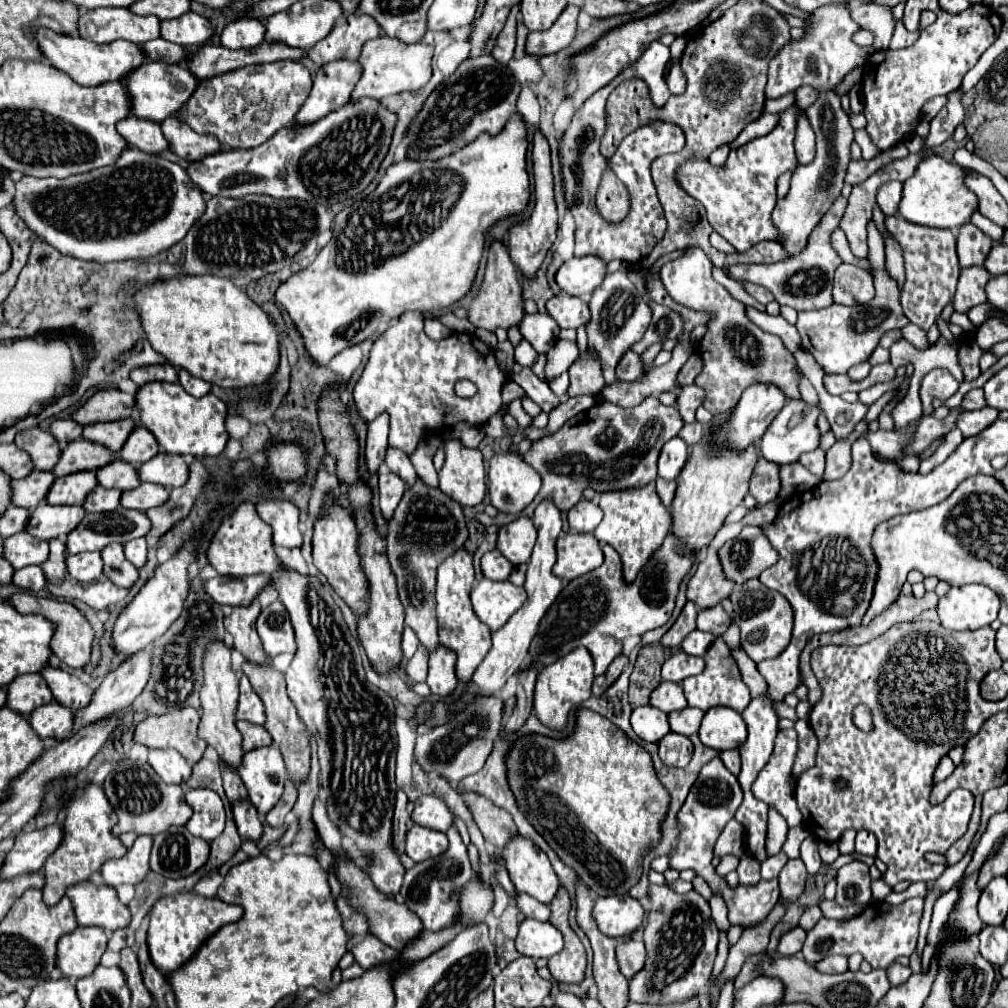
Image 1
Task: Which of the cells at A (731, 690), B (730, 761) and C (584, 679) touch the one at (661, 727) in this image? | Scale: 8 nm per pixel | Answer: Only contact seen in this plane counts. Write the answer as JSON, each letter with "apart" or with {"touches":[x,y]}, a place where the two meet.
{"A":"apart","B":"apart","C":"apart"}

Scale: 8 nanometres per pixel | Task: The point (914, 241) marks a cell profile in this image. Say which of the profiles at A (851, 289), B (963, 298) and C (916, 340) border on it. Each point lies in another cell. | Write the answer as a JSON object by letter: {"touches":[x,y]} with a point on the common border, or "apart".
{"A":"apart","B":{"touches":[956,284]},"C":{"touches":[917,326]}}

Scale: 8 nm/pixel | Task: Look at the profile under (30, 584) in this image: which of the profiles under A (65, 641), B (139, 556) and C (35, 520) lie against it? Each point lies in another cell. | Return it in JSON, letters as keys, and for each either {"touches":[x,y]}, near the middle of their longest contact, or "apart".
{"A":{"touches":[31,592]},"B":"apart","C":"apart"}

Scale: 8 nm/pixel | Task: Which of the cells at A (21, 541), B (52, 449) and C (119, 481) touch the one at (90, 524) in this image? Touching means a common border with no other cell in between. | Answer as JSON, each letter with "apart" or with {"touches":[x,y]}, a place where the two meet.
{"A":"apart","B":"apart","C":"apart"}

